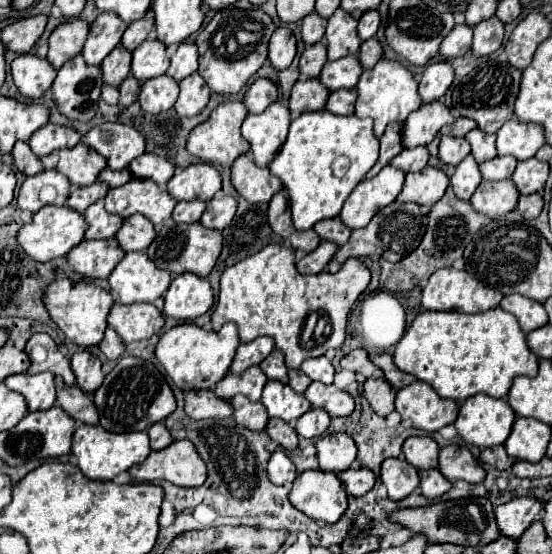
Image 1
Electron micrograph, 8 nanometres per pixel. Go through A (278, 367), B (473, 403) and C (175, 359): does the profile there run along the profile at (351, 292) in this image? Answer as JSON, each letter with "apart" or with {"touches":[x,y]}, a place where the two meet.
{"A":{"touches":[283,357]},"B":"apart","C":{"touches":[235,325]}}

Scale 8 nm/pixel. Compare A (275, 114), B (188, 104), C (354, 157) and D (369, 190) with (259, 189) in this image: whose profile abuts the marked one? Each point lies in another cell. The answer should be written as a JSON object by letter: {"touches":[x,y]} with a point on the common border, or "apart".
{"A":{"touches":[254,163]},"B":"apart","C":{"touches":[276,176]},"D":"apart"}

